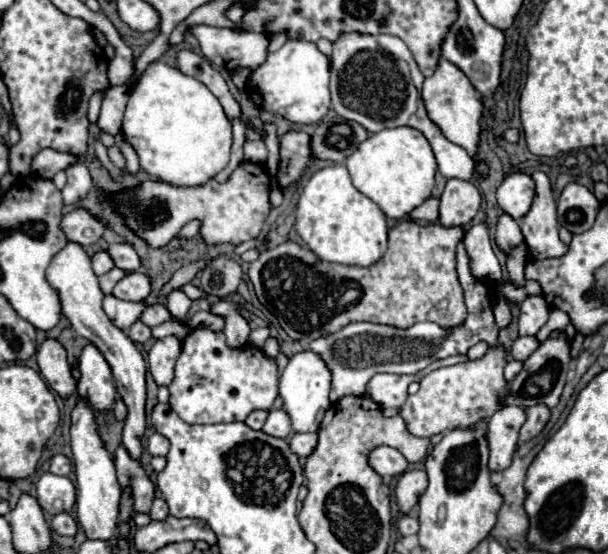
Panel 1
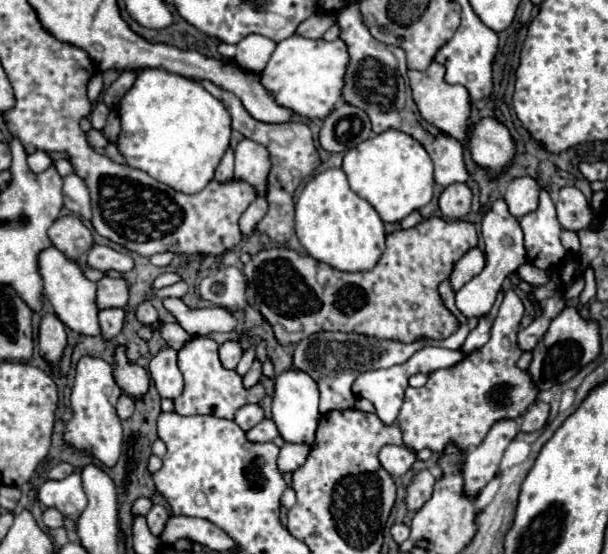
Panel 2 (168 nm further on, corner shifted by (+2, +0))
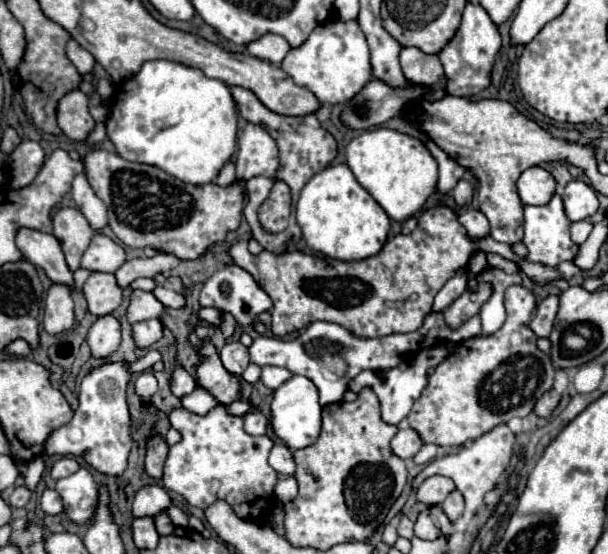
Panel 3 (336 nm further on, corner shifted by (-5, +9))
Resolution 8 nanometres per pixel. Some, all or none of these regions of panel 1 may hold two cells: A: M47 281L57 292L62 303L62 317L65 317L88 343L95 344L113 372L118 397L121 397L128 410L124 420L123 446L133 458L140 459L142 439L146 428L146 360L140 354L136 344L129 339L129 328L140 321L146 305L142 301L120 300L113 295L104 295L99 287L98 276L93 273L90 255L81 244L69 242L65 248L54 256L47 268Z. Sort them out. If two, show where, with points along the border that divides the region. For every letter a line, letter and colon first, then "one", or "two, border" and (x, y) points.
A: two, border (104, 295), (101, 300), (102, 310), (125, 333)

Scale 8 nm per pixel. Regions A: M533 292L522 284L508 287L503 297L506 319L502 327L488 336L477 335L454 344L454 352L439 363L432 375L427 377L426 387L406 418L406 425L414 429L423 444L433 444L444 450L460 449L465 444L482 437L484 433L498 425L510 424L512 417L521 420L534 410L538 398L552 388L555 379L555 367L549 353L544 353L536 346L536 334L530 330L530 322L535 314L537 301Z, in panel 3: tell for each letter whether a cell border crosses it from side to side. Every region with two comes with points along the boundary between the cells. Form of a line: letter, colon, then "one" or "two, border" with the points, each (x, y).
A: one

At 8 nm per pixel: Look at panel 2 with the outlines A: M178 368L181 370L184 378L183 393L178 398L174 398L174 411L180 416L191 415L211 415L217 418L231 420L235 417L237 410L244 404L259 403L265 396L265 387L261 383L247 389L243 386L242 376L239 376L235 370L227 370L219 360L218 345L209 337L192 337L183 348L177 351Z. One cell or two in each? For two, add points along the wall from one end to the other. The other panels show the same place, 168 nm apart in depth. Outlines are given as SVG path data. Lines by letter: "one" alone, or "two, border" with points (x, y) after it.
A: one

